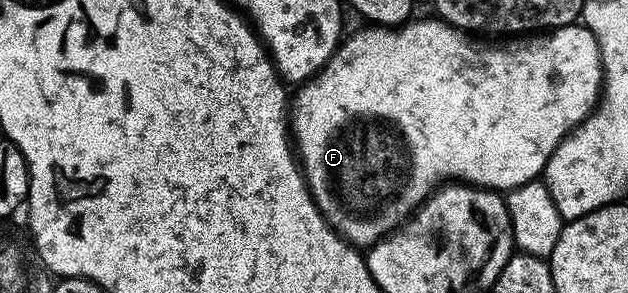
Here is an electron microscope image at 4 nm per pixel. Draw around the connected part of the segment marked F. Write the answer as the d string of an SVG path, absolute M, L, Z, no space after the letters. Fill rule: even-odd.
M430 16L430 18L421 18L416 20L410 20L400 26L379 26L376 24L366 25L366 30L357 30L353 35L346 37L344 41L338 45L335 53L331 56L329 63L322 68L319 73L308 82L304 83L300 87L301 90L295 94L295 101L291 106L291 134L295 139L295 150L299 155L299 165L305 175L305 182L309 186L309 194L313 198L313 203L319 208L319 212L324 216L325 221L345 239L346 242L350 242L352 246L358 248L368 248L373 245L374 242L381 241L387 234L393 233L394 230L400 227L401 223L406 221L412 215L413 211L433 193L442 184L449 184L456 180L461 184L468 184L470 186L479 186L486 190L492 190L494 192L508 192L514 190L517 186L522 186L528 182L534 181L544 171L547 160L555 152L555 148L565 135L571 133L579 123L585 121L590 114L593 113L598 101L599 95L603 89L603 71L601 68L601 53L599 52L599 44L595 40L595 36L590 32L583 24L574 24L572 26L559 26L556 30L546 33L544 36L513 36L505 42L502 46L484 46L481 42L472 42L470 35L466 31L458 30L457 27L449 25L448 22L442 22L440 18L436 16Z

